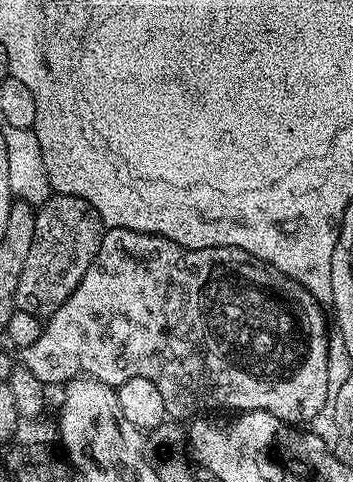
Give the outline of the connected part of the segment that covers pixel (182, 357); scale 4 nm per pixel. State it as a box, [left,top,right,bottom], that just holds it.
[20,230,331,424]

